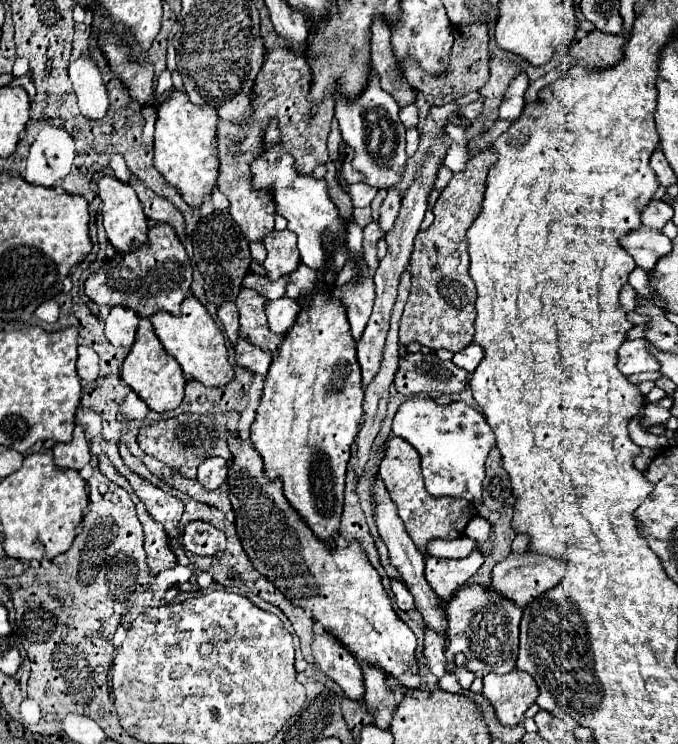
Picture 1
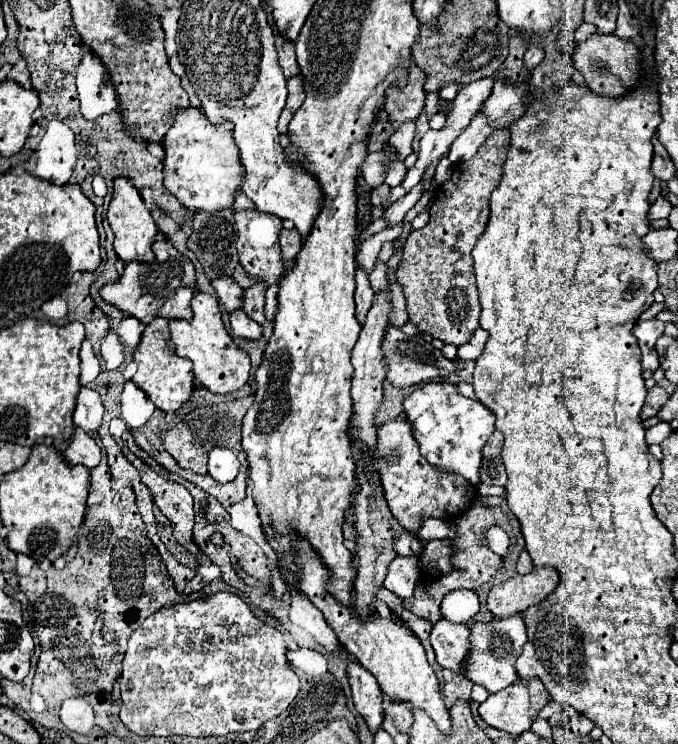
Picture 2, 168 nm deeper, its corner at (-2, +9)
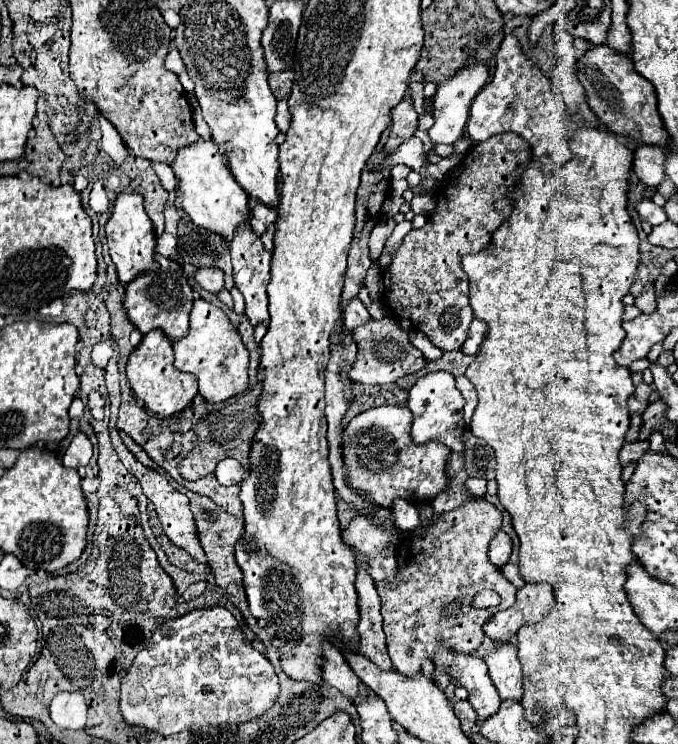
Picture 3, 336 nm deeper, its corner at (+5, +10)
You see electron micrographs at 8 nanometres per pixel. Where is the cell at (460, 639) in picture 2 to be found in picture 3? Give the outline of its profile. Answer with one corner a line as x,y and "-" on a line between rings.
440,646
440,650
436,650
434,666
468,690
468,702
474,706
480,722
500,708
502,700
482,658
476,658
474,654
456,654
454,650
448,650
448,646

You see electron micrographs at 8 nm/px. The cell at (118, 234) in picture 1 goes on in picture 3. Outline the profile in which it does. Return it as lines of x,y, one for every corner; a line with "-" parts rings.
120,192
116,196
112,214
110,214
108,224
106,224
106,238
108,238
110,258
116,264
118,278
120,278
120,282
124,286
142,272
158,270
158,264
152,258
154,256
154,246
156,246
154,226
152,226
152,220
148,218
148,214
144,212
144,202
142,202
142,198
138,194

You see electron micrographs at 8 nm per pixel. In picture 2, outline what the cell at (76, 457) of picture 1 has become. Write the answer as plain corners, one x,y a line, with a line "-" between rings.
81,427
75,429
75,435
63,455
65,455
67,463
85,465
87,469
97,467
99,459
101,459
101,451
99,451
95,439
89,433
85,433

